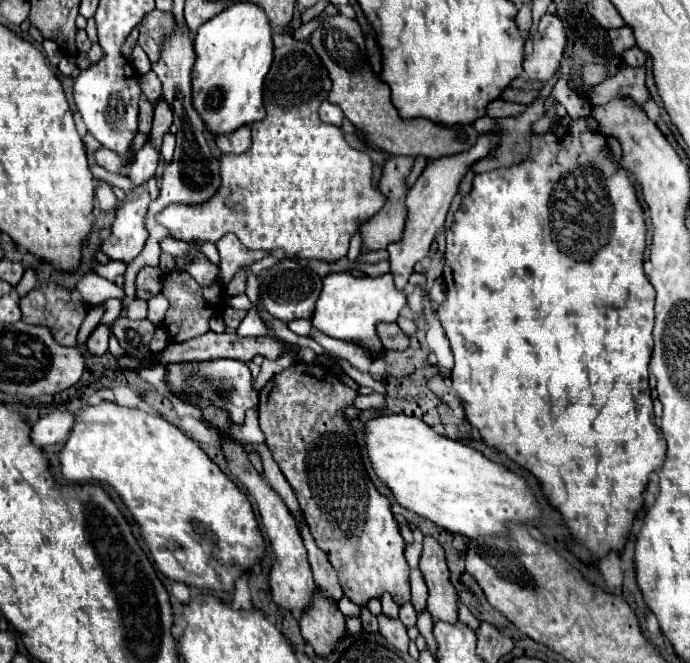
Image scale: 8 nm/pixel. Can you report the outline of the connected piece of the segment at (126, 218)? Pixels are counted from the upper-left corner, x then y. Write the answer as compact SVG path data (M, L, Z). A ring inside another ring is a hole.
M141 191L135 201L121 203L115 211L115 221L111 227L111 237L103 243L103 253L111 259L119 259L131 263L143 249L147 241L145 217L149 209L151 197L149 191Z

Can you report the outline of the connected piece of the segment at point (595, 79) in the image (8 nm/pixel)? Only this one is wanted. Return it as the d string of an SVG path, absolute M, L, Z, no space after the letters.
M585 65L583 67L583 79L589 85L599 85L607 75L607 69L603 65Z

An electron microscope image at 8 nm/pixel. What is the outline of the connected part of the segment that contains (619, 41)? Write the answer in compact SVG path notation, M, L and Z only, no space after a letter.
M623 25L619 29L609 29L609 37L611 37L611 45L613 51L623 53L625 49L635 45L635 37L633 37L633 29L629 25Z

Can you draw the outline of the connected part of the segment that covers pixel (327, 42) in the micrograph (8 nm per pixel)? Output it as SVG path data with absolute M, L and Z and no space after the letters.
M343 15L329 19L309 37L309 43L315 47L323 65L329 71L329 77L333 79L329 101L341 107L341 111L355 125L355 129L365 135L367 143L373 143L383 151L389 151L389 155L411 155L411 157L425 155L427 159L439 159L445 155L467 151L477 141L479 133L473 129L473 125L445 127L441 123L433 123L423 117L401 119L389 99L387 85L381 81L379 75L373 73L369 65L365 51L365 37L355 19L347 19Z

